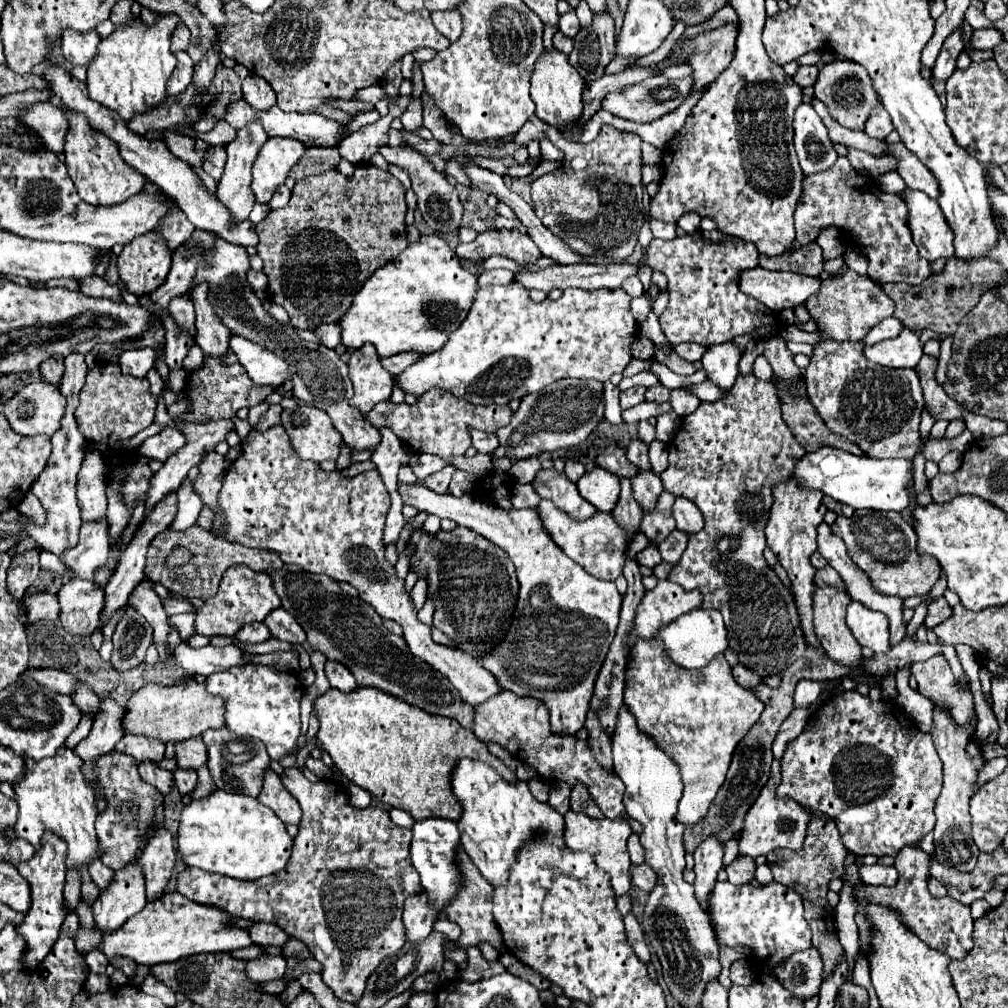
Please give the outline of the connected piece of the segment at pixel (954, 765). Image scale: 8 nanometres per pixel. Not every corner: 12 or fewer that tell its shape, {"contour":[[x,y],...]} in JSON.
{"contour":[[934,710],[944,762],[936,860],[972,872],[980,854],[968,802],[984,758],[968,758],[970,728]]}

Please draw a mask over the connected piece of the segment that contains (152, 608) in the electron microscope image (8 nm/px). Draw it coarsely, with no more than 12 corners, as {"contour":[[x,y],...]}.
{"contour":[[144,578],[130,604],[154,628],[160,660],[170,660],[168,614]]}

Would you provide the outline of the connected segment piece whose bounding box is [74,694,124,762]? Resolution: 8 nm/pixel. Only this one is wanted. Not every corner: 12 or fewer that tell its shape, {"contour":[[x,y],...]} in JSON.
{"contour":[[110,694],[102,698],[88,738],[74,748],[84,762],[110,754],[124,736],[122,714]]}

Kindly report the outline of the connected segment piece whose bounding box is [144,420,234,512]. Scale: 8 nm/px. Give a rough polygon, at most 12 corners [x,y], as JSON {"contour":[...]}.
{"contour":[[232,420],[184,424],[184,448],[150,478],[146,512],[170,492],[208,450],[214,450]]}

